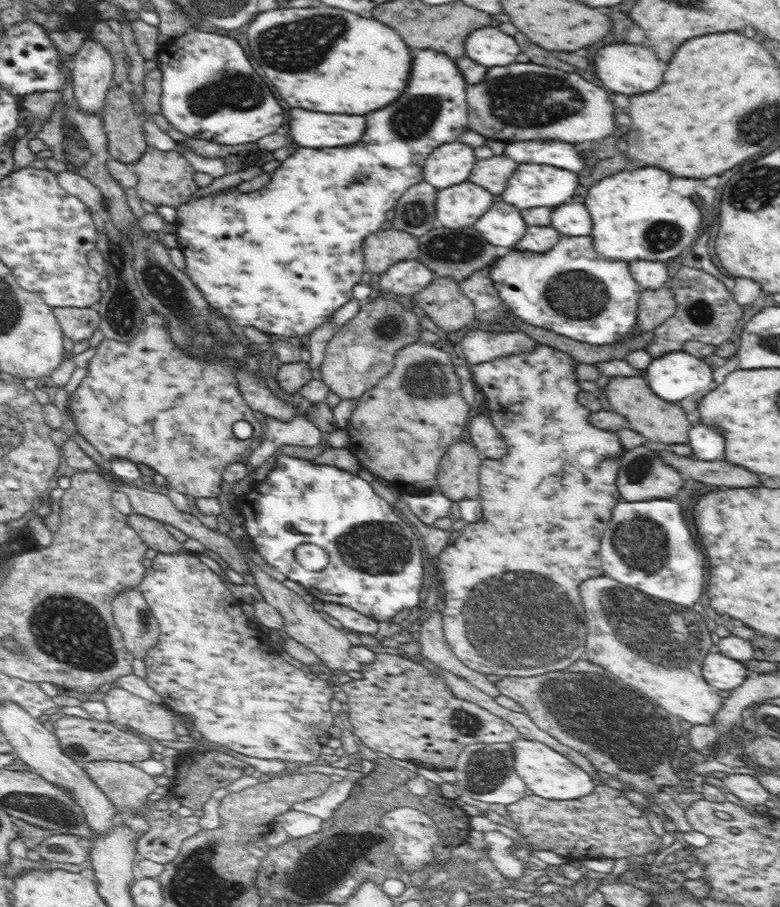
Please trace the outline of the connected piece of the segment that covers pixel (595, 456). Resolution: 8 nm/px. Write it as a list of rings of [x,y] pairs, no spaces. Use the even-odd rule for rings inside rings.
[[[536,345],[532,350],[495,358],[471,368],[475,382],[486,396],[488,416],[508,446],[508,452],[506,452],[508,456],[496,460],[496,470],[488,464],[486,466],[488,472],[479,472],[478,499],[483,516],[475,523],[468,523],[464,533],[439,554],[439,572],[444,588],[444,600],[440,603],[440,609],[444,636],[456,657],[472,671],[492,679],[528,678],[557,672],[558,669],[568,668],[573,663],[572,660],[580,660],[584,656],[588,623],[584,603],[580,596],[580,584],[588,578],[603,575],[599,548],[604,532],[608,531],[608,522],[612,518],[613,508],[620,502],[620,491],[616,488],[616,472],[620,468],[620,456],[624,454],[624,448],[614,432],[604,432],[588,422],[590,412],[576,398],[580,392],[576,375],[577,365],[575,358],[566,352],[548,345]]]

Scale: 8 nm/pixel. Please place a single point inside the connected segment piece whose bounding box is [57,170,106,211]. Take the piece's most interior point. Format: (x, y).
(75, 185)

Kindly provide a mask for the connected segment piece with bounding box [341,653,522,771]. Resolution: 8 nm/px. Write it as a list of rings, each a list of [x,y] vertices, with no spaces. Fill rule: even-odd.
[[[376,653],[375,659],[368,664],[361,665],[362,680],[352,680],[341,685],[347,694],[349,704],[349,721],[353,726],[353,734],[361,745],[366,745],[376,753],[384,752],[387,758],[411,761],[430,770],[452,769],[454,758],[464,747],[475,744],[512,743],[521,738],[521,732],[508,721],[492,714],[477,704],[454,696],[450,687],[440,677],[432,673],[414,660],[400,655],[389,653]],[[456,710],[470,712],[470,716],[476,716],[478,728],[474,736],[466,736],[456,732],[456,726],[452,724]]]

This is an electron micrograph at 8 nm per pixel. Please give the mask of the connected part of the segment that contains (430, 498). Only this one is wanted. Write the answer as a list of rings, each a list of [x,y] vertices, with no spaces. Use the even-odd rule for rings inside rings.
[[[439,491],[429,492],[428,494],[403,494],[406,504],[410,506],[413,514],[419,520],[432,526],[438,518],[450,516],[452,501]]]

